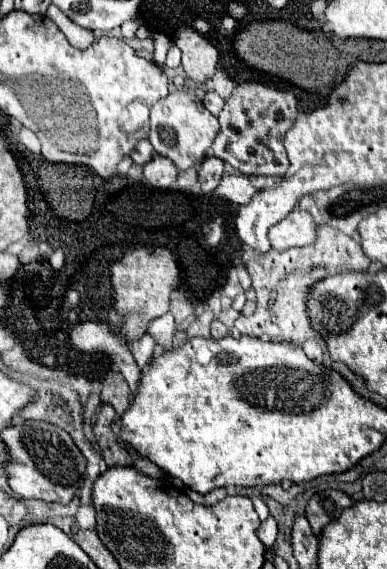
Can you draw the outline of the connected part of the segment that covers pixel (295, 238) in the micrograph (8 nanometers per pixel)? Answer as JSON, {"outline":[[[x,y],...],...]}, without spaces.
{"outline":[[[294,209],[284,221],[276,223],[276,249],[284,251],[290,247],[304,247],[314,243],[316,225],[310,213]]]}

